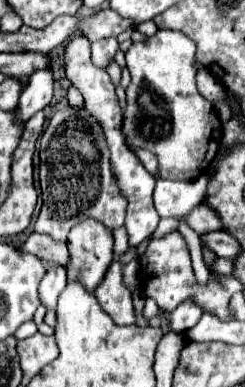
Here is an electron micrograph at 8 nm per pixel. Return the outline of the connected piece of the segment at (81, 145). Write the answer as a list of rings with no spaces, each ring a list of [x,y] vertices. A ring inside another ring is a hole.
[[[65,108],[51,116],[49,126],[43,132],[41,142],[39,142],[39,156],[41,156],[41,166],[39,166],[41,178],[39,180],[41,180],[41,190],[43,190],[43,208],[37,216],[33,232],[49,234],[57,242],[67,242],[69,230],[87,218],[99,220],[107,230],[115,230],[123,226],[127,204],[125,204],[125,198],[119,194],[115,180],[111,180],[109,154],[107,154],[107,144],[103,142],[103,134],[99,126],[91,122],[91,116],[87,114],[85,108],[79,108],[79,110]]]

